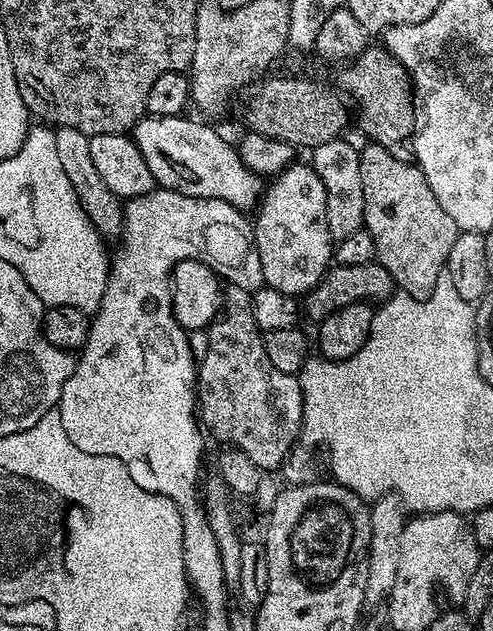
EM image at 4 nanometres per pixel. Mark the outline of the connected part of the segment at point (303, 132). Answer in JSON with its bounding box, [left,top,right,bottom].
[244,78,350,151]

